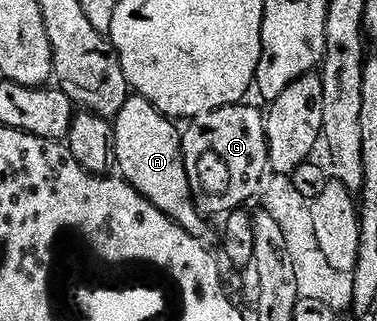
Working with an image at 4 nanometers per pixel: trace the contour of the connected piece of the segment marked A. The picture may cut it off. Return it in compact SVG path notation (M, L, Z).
M131 94L124 102L124 110L113 121L112 156L119 168L121 179L131 184L156 210L168 214L184 230L201 237L207 217L199 212L188 182L182 157L182 132L171 117L165 116L152 102Z

